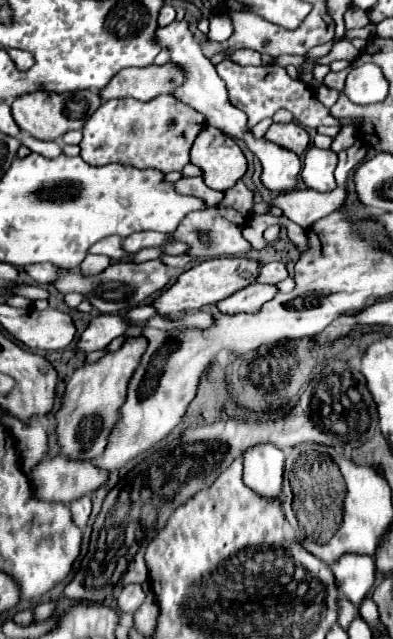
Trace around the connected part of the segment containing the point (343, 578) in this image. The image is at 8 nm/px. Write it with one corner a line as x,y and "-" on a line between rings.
345,554
335,566
331,566
331,570
335,574
339,592
357,606
369,594
377,574
375,558
365,554

